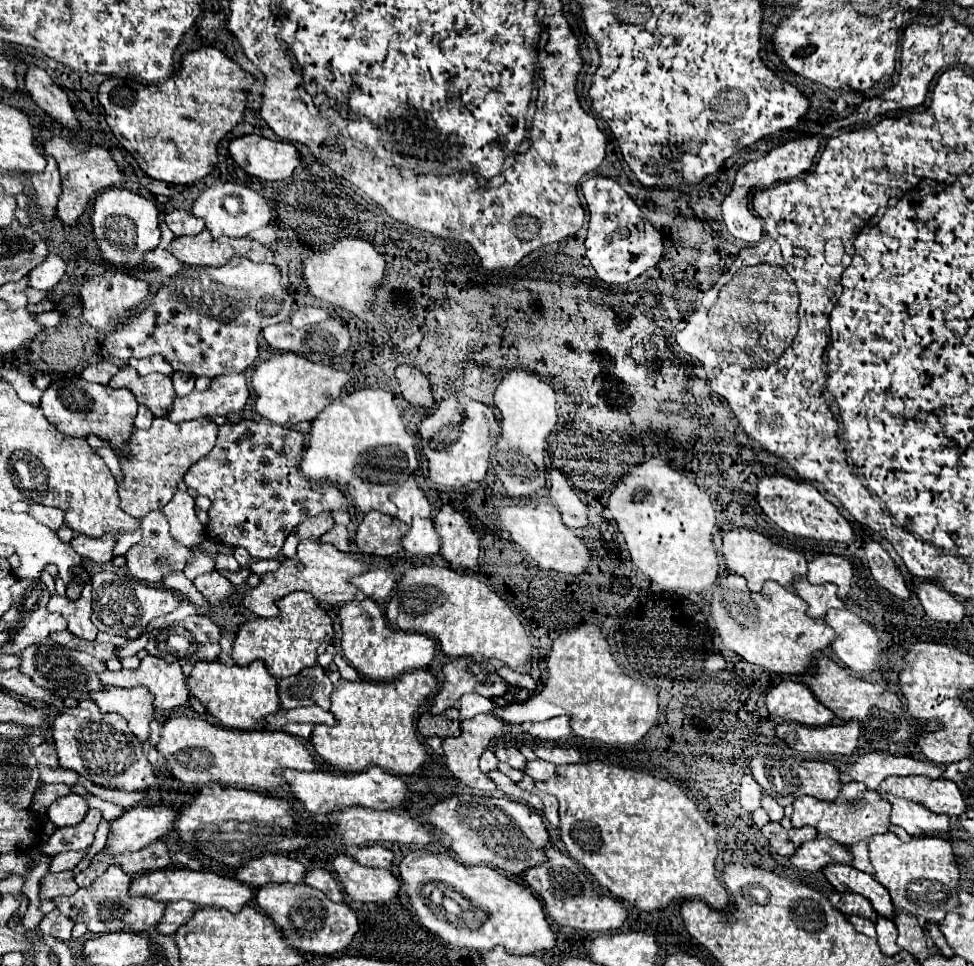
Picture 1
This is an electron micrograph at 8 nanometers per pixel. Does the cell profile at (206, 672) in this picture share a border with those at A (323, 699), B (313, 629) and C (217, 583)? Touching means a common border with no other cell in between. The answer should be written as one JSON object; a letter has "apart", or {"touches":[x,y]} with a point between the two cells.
{"A":{"touches":[276,694]},"B":{"touches":[263,663]},"C":"apart"}

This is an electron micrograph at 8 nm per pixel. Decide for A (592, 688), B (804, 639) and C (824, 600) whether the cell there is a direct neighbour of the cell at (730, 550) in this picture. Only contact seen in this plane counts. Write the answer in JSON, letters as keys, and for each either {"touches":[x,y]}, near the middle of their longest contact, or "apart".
{"A":"apart","B":{"touches":[762,585]},"C":{"touches":[795,576]}}

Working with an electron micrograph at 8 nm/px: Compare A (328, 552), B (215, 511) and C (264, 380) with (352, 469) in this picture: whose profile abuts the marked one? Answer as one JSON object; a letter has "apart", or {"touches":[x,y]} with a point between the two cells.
{"A":"apart","B":{"touches":[319,480]},"C":{"touches":[323,408]}}

